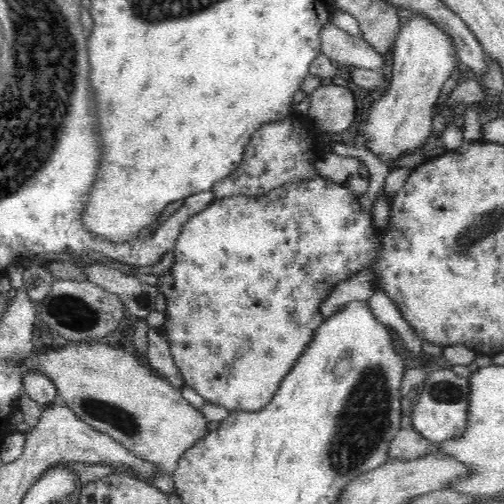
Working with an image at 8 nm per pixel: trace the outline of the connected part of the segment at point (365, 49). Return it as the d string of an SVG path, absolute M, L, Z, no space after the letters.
M327 21L320 30L320 45L322 53L335 65L379 71L386 66L386 57L376 51L366 39L346 33L331 21Z

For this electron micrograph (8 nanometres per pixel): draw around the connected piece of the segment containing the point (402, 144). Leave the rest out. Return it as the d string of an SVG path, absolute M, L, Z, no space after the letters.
M419 14L403 15L393 44L390 88L380 100L373 102L365 124L366 148L386 164L423 146L430 136L436 100L446 80L456 75L459 59L452 37L446 35L432 19Z

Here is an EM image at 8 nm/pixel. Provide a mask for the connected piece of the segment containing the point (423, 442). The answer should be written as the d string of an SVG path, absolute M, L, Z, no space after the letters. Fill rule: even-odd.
M412 426L402 428L392 439L388 449L388 461L422 458L435 448L435 442L424 438Z

